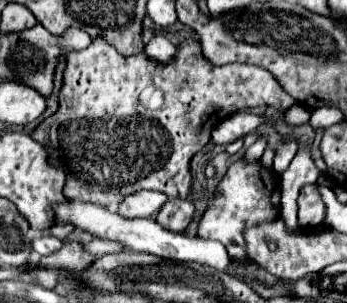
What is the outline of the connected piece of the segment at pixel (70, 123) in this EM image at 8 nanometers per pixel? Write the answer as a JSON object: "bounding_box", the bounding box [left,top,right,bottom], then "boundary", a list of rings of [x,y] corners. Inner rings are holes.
{"bounding_box":[31,37,295,207],"boundary":[[[103,37],[93,39],[87,49],[69,51],[65,55],[65,61],[67,65],[63,71],[63,87],[59,89],[59,109],[49,119],[41,121],[31,131],[31,137],[37,143],[45,145],[45,149],[59,151],[57,155],[49,157],[49,163],[67,171],[63,193],[65,197],[69,197],[69,201],[87,199],[91,203],[107,207],[119,205],[125,197],[141,189],[157,189],[173,199],[187,199],[191,187],[189,161],[197,151],[201,151],[209,143],[211,131],[215,127],[219,127],[227,117],[241,109],[275,107],[279,111],[285,111],[295,105],[295,99],[291,99],[291,95],[281,89],[281,85],[269,71],[243,63],[229,63],[225,65],[225,69],[209,65],[209,61],[201,55],[200,44],[192,39],[185,39],[177,47],[173,63],[161,63],[157,59],[147,57],[145,53],[123,57]],[[149,85],[155,85],[165,95],[165,103],[159,111],[149,111],[147,107],[139,105],[139,93]],[[113,127],[117,127],[117,137],[105,135]]]}

